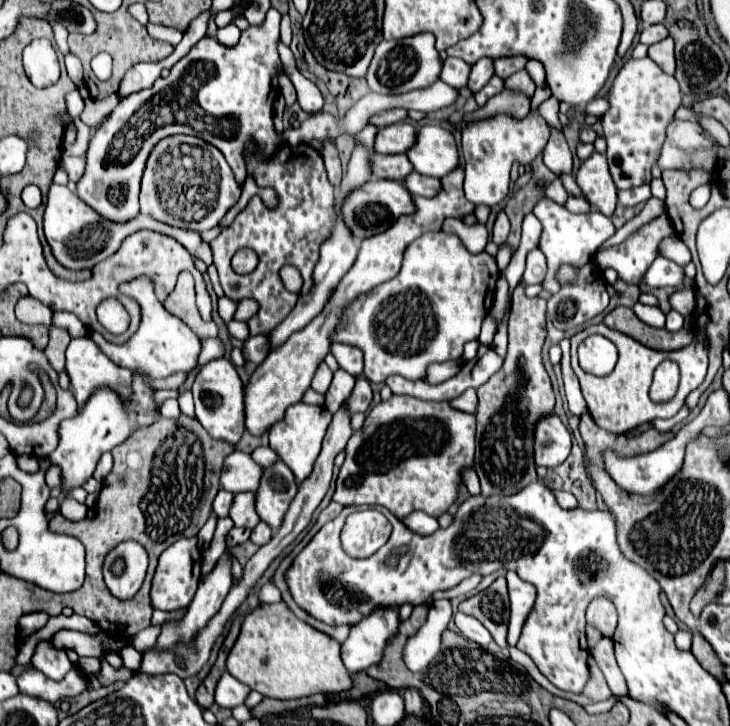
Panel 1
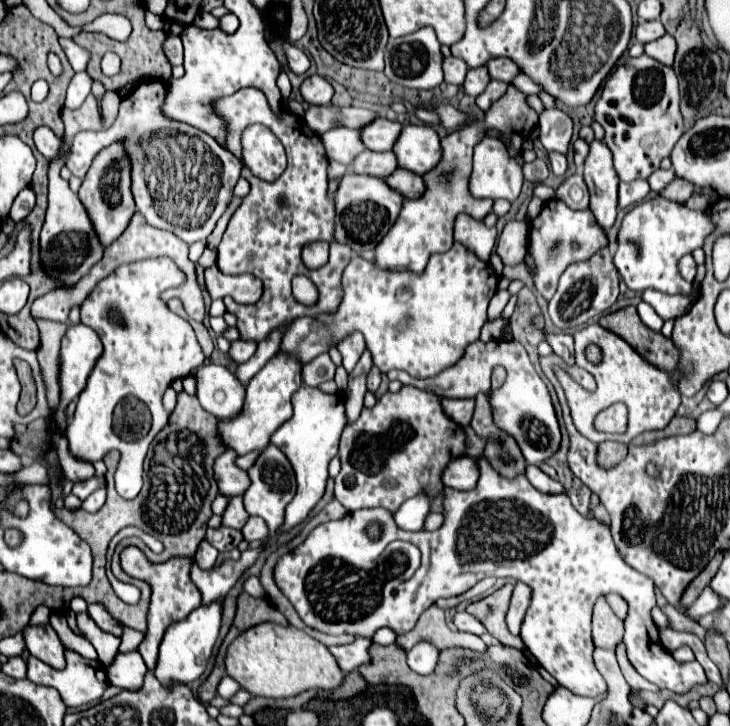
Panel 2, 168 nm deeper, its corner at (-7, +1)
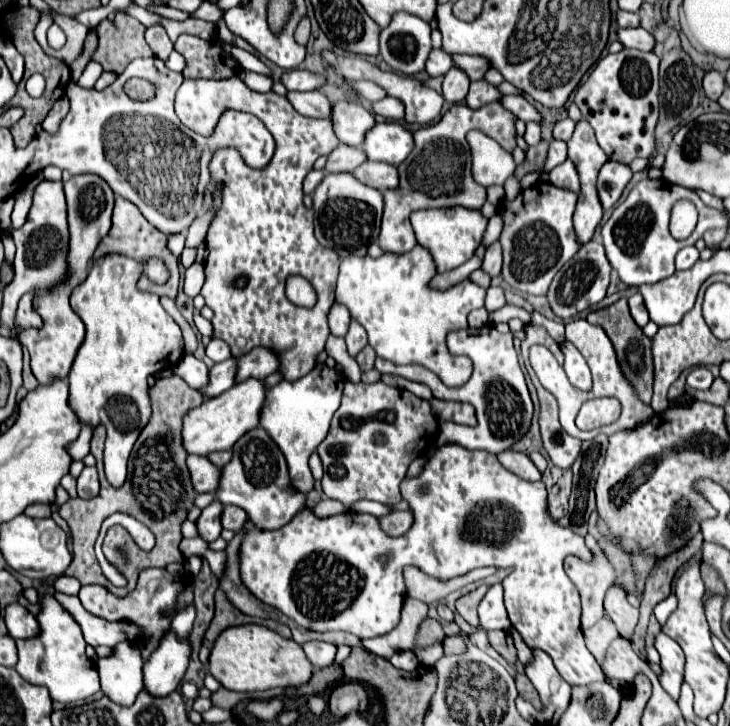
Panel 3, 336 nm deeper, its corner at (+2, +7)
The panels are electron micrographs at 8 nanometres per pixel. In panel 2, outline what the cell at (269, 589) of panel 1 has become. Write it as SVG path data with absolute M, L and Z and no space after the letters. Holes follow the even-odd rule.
M250 576L250 578L244 582L244 590L246 590L250 596L254 596L254 598L266 598L266 590L264 590L264 586L260 584L258 576Z

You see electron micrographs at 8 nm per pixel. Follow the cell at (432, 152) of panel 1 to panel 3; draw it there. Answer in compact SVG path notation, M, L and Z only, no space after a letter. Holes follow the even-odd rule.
M379 122L365 132L361 150L367 160L395 164L405 160L413 148L413 134L395 122Z

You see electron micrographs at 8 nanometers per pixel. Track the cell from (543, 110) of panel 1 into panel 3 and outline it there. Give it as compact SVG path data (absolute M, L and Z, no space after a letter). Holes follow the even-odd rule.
M479 80L479 82L473 82L473 84L471 84L469 94L467 94L467 98L465 98L465 104L467 104L469 108L477 110L477 108L481 108L481 106L485 106L485 104L497 102L499 96L501 96L501 92L499 92L495 86L487 84L485 80Z

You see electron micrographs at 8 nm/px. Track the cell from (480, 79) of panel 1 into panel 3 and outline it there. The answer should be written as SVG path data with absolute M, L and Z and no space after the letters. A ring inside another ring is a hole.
M451 68L445 78L443 78L443 98L451 104L457 104L457 102L463 102L465 96L467 96L467 90L469 90L469 84L467 82L467 76L463 76L463 72L459 72L459 68Z

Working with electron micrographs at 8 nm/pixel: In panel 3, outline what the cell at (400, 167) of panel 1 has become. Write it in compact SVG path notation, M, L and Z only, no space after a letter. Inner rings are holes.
M339 144L327 156L325 172L353 172L365 160L367 160L367 156L363 156L363 150L361 148Z

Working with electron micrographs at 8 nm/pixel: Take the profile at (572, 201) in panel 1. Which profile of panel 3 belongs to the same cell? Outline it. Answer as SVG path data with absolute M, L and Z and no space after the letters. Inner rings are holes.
M569 158L551 170L549 182L559 186L559 188L571 188L573 192L579 192L579 174L577 174L577 170Z

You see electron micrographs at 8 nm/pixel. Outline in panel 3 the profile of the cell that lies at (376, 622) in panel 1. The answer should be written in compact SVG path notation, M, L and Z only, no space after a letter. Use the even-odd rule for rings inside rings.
M305 642L301 644L301 648L307 654L307 660L315 666L315 668L325 668L333 664L335 658L335 646L327 644L327 642Z

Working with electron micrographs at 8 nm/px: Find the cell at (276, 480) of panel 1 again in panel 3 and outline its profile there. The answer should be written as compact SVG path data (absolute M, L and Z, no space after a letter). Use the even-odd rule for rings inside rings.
M253 428L243 434L231 448L231 460L221 468L217 500L233 504L247 512L259 530L279 530L289 524L293 516L305 506L305 494L293 488L287 472L287 462L279 446L269 438L263 428Z

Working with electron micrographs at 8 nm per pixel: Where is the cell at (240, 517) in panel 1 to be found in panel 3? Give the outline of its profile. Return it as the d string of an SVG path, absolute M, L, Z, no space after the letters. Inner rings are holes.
M213 500L207 508L201 510L201 516L197 520L197 532L199 532L199 538L203 538L205 542L213 542L219 538L221 534L221 526L219 526L219 512L223 510L223 506Z

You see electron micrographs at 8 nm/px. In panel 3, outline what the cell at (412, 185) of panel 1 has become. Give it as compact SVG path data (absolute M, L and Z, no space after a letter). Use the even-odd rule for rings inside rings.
M363 162L361 166L357 166L357 168L353 170L353 176L355 176L359 182L363 182L363 184L379 190L379 192L389 190L389 188L397 188L397 184L399 184L397 168L391 166L391 164Z

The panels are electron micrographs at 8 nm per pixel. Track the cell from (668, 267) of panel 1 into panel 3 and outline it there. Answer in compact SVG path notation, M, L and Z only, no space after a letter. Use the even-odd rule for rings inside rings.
M685 246L683 250L677 252L675 266L677 266L677 270L687 270L687 268L691 268L697 260L699 260L699 250L697 250L695 246Z

